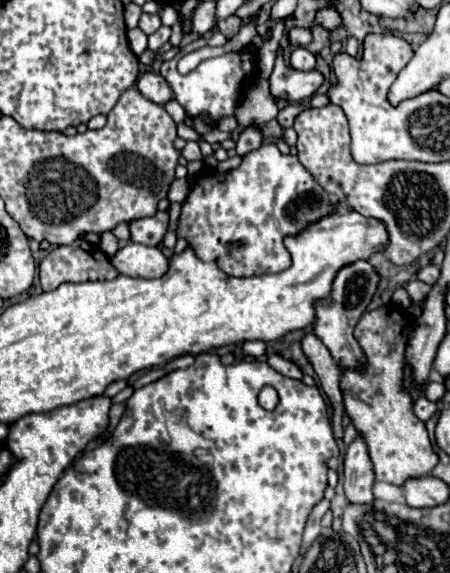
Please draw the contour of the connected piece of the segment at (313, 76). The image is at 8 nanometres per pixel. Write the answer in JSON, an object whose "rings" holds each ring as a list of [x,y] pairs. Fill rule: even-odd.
{"rings":[[[278,48],[276,52],[276,66],[270,76],[270,92],[274,98],[288,100],[288,102],[302,102],[316,94],[316,90],[324,84],[324,74],[318,70],[300,72],[292,70],[284,62],[284,50]]]}

